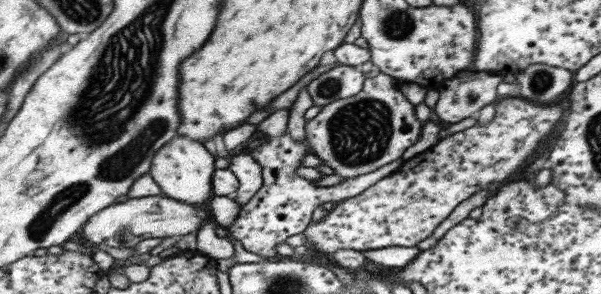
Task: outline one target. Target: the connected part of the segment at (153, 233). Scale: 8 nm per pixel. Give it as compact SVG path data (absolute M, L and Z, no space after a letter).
M165 195L145 196L113 203L87 218L82 228L82 236L93 244L105 244L111 248L132 247L148 238L180 238L183 234L196 232L197 228L212 218L212 214L197 205L167 198Z

